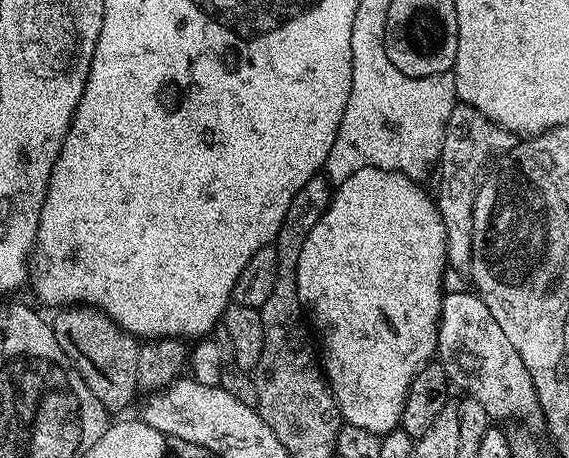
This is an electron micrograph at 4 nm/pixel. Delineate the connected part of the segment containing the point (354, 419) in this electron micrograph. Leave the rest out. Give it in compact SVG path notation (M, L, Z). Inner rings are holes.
M365 166L360 168L352 176L348 176L348 180L337 183L336 189L333 191L332 197L330 199L330 205L326 207L324 213L320 216L320 220L313 226L313 228L308 232L308 236L304 240L304 244L300 248L300 260L298 261L298 267L296 268L296 288L298 289L298 298L301 300L303 307L308 311L308 318L310 314L309 321L312 323L314 321L313 329L316 331L318 329L318 334L322 337L322 346L320 342L320 365L330 383L330 390L334 394L334 399L338 405L339 415L348 426L355 426L356 428L364 428L368 432L377 434L379 436L387 434L389 430L399 429L402 413L404 412L404 400L408 396L408 388L412 384L412 380L416 376L416 372L422 366L425 366L427 362L431 361L435 357L436 351L438 349L438 317L442 311L442 300L444 297L444 289L442 290L442 273L447 273L448 267L446 264L446 236L444 230L444 222L441 220L440 212L437 210L437 204L435 199L425 194L424 191L418 187L419 183L415 179L405 175L399 174L397 170L381 170L380 168L372 168L371 166Z

